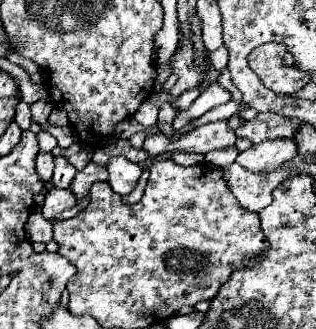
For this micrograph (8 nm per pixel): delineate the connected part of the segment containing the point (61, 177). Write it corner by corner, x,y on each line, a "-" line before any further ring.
55,157
55,173
53,173
53,185
59,189
67,189
75,177
75,167
65,157

